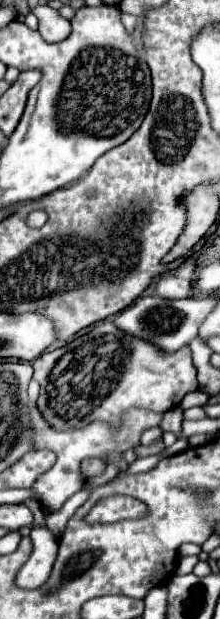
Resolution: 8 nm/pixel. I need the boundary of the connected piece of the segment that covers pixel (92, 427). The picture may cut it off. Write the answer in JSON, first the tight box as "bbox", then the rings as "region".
{"bbox":[33,410,161,510],"region":[[[131,410],[127,412],[127,416],[123,418],[123,428],[119,432],[111,432],[111,428],[107,428],[107,424],[89,424],[87,428],[75,430],[75,432],[55,432],[51,430],[51,450],[57,454],[57,461],[49,472],[45,472],[35,484],[33,484],[33,492],[39,500],[39,504],[47,510],[59,510],[65,500],[73,496],[83,488],[83,477],[79,474],[79,464],[85,458],[105,458],[111,452],[125,452],[129,448],[139,446],[139,436],[143,430],[151,428],[151,426],[159,426],[161,422],[161,414],[153,414],[153,412],[143,412],[143,410]]]}

